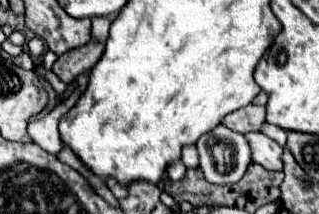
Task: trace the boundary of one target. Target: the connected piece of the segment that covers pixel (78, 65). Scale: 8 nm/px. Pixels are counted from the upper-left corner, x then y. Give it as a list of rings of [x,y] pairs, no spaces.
[[[90,39],[90,43],[86,43],[84,47],[76,47],[72,51],[62,53],[52,67],[52,73],[56,73],[64,83],[72,83],[82,71],[92,69],[92,65],[100,59],[102,49],[104,43]]]

